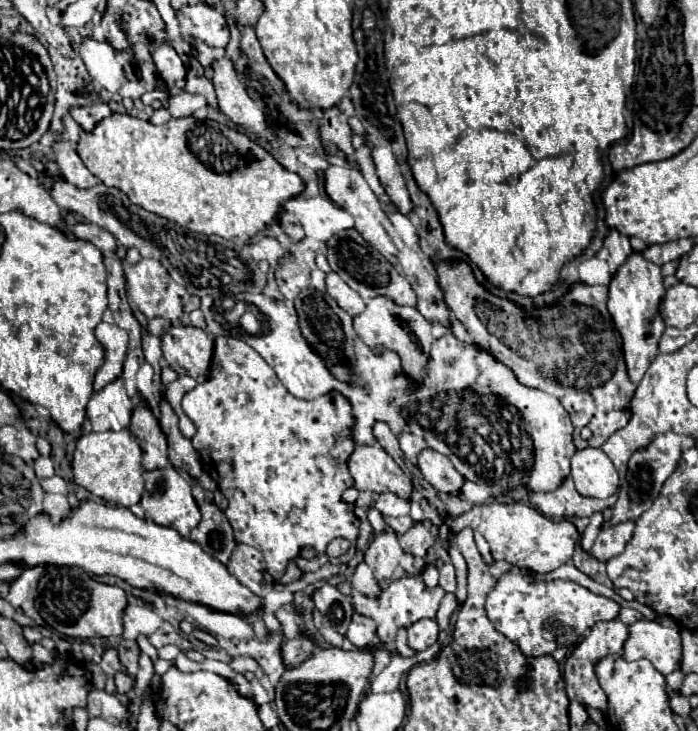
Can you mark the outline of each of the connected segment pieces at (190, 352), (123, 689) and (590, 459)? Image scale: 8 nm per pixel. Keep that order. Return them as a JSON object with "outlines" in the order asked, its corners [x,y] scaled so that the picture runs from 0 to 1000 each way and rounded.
{"outlines":[[[[244,445],[232,458],[235,494],[252,510],[269,516],[284,516],[295,508],[304,475],[304,458],[275,445]]],[[[166,921],[163,937],[166,937],[166,945],[169,945],[169,948],[183,948],[183,945],[189,943],[192,932],[189,932],[189,926],[181,923],[181,921]]],[[[854,611],[828,614],[822,620],[817,653],[834,680],[854,683],[881,676],[890,661],[880,633]]]]}

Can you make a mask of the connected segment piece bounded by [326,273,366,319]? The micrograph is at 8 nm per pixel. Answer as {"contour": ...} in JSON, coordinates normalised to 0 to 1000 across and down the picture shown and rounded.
{"contour":[[[470,373],[467,376],[467,401],[487,417],[487,423],[493,423],[493,428],[499,428],[504,436],[510,431],[516,431],[521,425],[521,409],[516,409],[516,404],[510,398],[504,398],[484,373]]]}

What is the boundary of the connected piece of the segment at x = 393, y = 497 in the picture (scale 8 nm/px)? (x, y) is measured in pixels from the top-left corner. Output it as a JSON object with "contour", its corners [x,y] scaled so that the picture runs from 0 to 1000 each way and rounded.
{"contour":[[[547,674],[547,677],[542,677],[539,685],[536,685],[536,694],[550,707],[556,707],[556,705],[564,705],[567,707],[567,705],[585,702],[585,685],[576,683],[573,677],[567,677],[567,674]]]}

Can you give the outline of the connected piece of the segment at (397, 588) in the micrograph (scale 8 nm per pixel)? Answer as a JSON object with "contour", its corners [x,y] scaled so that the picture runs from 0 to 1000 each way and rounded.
{"contour":[[[585,787],[585,789],[576,789],[576,792],[562,795],[562,798],[550,806],[550,811],[544,814],[542,822],[530,822],[530,819],[513,814],[513,811],[504,811],[510,836],[513,836],[516,841],[524,841],[524,844],[530,844],[530,847],[539,847],[544,869],[556,869],[556,874],[564,874],[570,858],[590,855],[590,852],[596,852],[596,850],[602,850],[602,847],[622,847],[633,817],[636,817],[636,808],[633,808],[630,803],[625,803],[625,806],[610,803],[610,800],[605,798],[602,787],[596,787],[596,789]]]}

